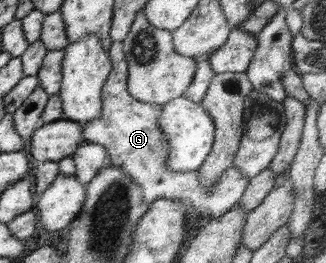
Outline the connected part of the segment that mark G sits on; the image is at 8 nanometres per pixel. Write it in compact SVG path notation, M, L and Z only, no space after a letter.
M113 42L108 53L112 61L112 70L102 87L102 110L97 119L82 124L85 141L105 147L112 165L123 168L123 171L126 171L133 181L141 186L143 201L149 205L157 199L171 199L171 201L193 205L198 212L205 213L210 218L221 217L239 205L250 179L235 166L226 169L217 179L217 184L209 187L201 186L198 172L179 173L168 168L167 140L158 126L162 106L143 103L128 92L126 80L128 65L122 42Z

